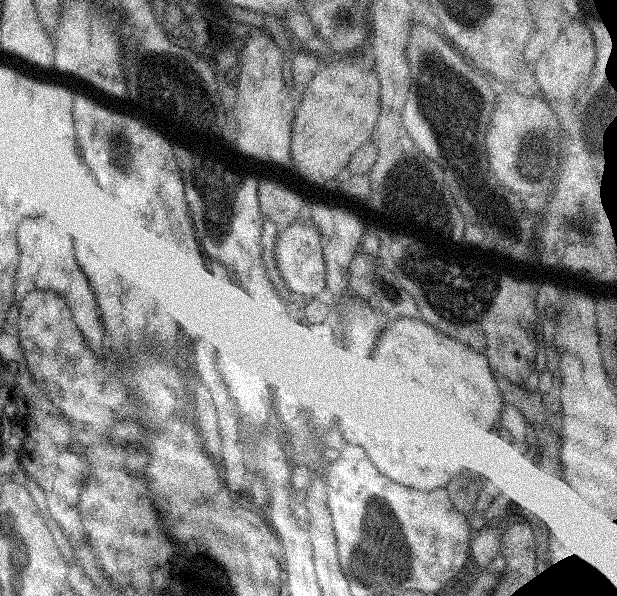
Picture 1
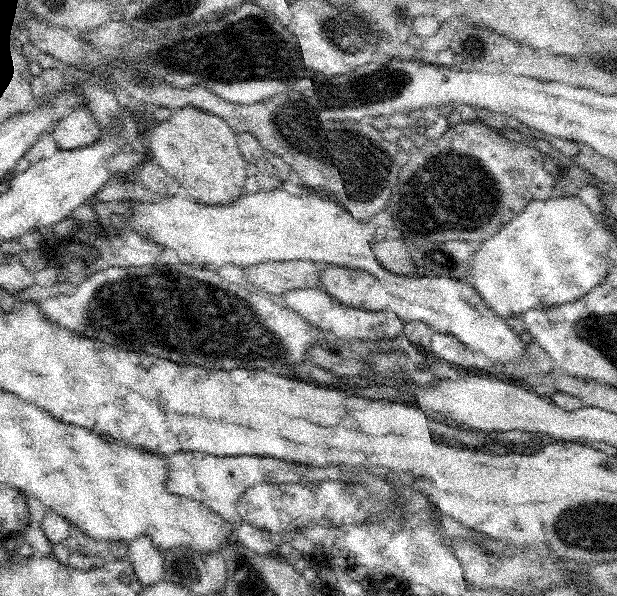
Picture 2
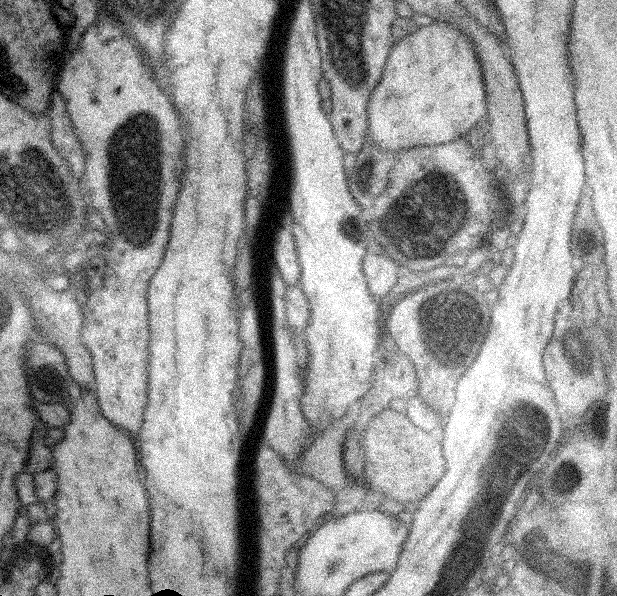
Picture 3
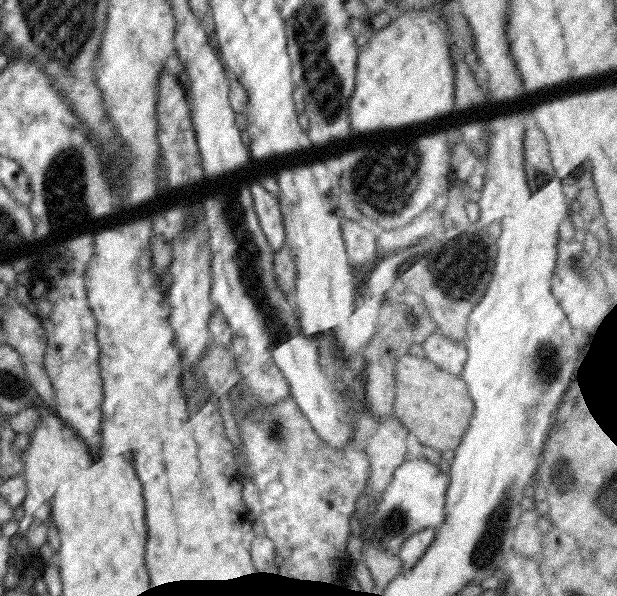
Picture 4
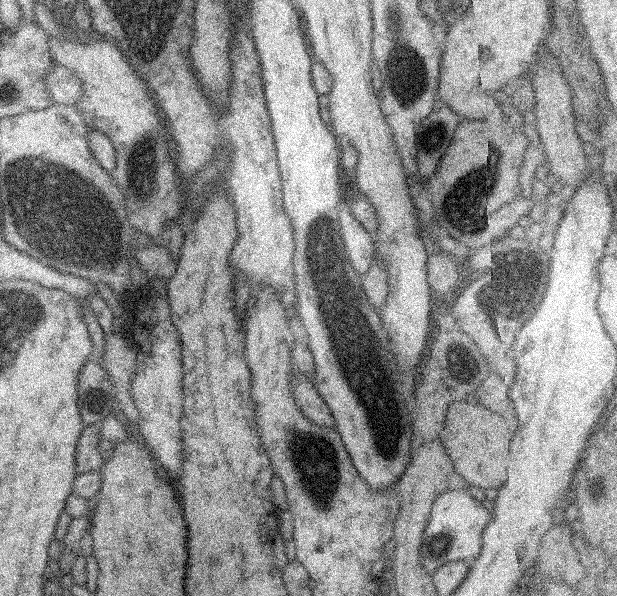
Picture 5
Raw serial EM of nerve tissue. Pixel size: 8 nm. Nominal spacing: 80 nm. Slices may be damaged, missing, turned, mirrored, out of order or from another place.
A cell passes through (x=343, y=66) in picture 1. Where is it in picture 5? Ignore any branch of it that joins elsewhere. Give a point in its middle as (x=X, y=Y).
(x=484, y=448)

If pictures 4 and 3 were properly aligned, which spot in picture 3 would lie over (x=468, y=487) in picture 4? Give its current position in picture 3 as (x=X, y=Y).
(x=430, y=538)

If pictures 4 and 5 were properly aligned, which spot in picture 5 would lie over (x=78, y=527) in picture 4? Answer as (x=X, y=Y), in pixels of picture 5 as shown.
(x=115, y=544)

